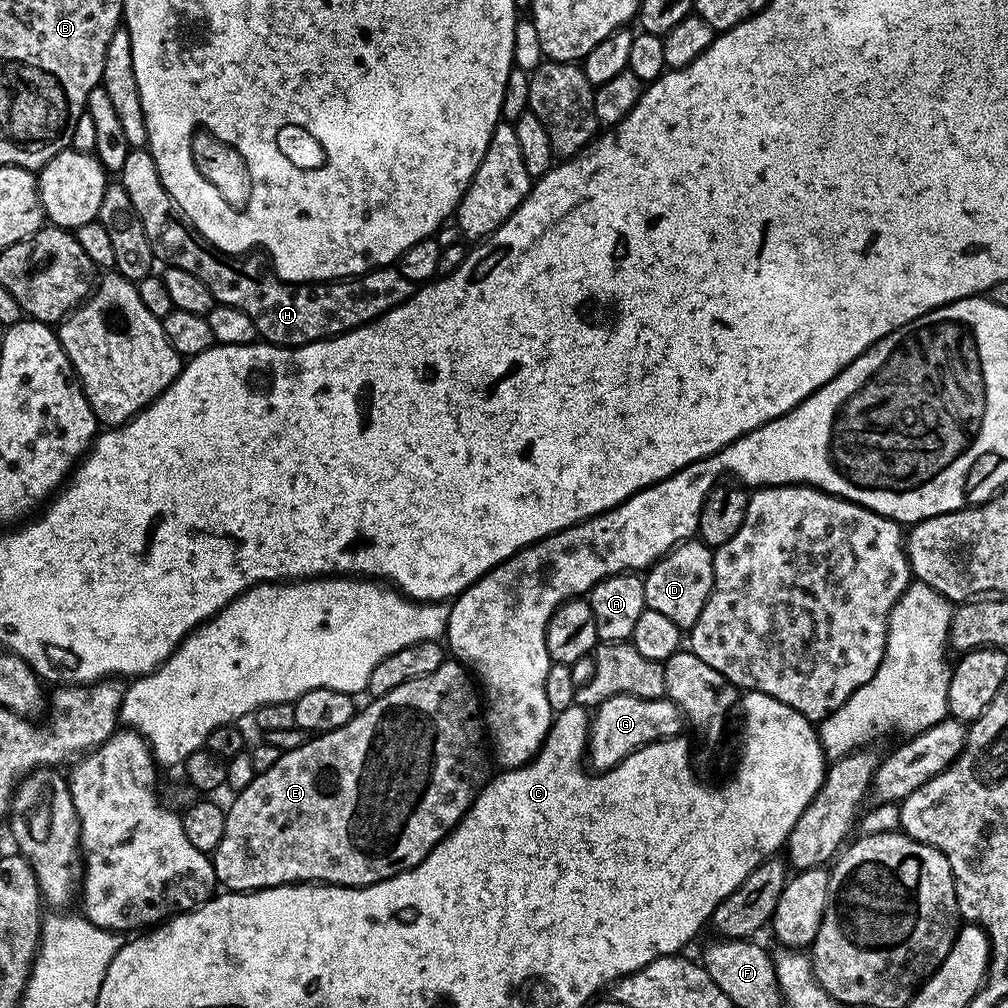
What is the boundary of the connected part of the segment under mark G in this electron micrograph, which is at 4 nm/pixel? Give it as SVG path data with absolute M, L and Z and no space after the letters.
M618 694L599 701L595 708L590 716L586 760L600 774L634 754L634 750L653 744L656 740L669 740L672 736L679 736L685 731L683 728L686 728L684 713L665 695L638 698L634 694Z

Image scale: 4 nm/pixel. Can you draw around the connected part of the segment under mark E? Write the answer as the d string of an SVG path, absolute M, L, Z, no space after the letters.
M448 658L442 666L438 666L438 670L434 670L434 674L426 674L422 678L414 678L410 682L402 682L402 686L398 686L394 690L390 690L390 694L382 694L375 697L371 702L359 709L353 720L346 726L342 726L333 732L321 732L309 738L305 744L298 746L298 750L290 750L289 752L281 752L278 762L274 762L274 766L270 766L270 770L265 772L258 772L250 786L246 786L246 790L235 793L231 798L232 805L227 805L226 808L226 834L222 834L222 842L218 842L216 851L211 853L212 865L216 871L217 881L227 891L230 892L254 892L257 888L273 888L274 886L282 886L283 884L302 884L305 882L319 882L322 884L337 884L338 886L346 886L347 888L365 888L371 884L382 882L386 878L396 876L399 872L410 870L414 866L418 866L418 862L422 862L430 854L430 850L434 845L443 840L449 832L455 828L456 823L462 819L464 813L468 811L468 807L475 800L476 795L480 789L484 787L486 781L489 779L490 771L488 772L488 760L490 764L490 756L487 751L483 752L480 747L485 747L486 744L486 725L482 719L482 700L478 695L478 688L472 685L473 677L470 675L469 669L465 665L457 662L455 659Z

